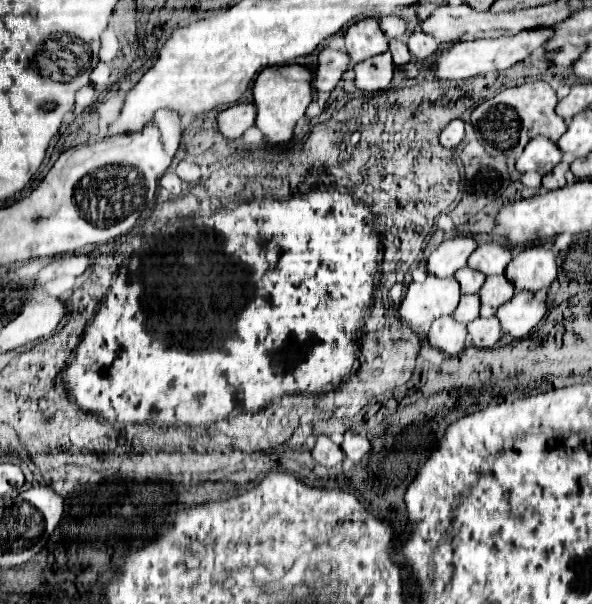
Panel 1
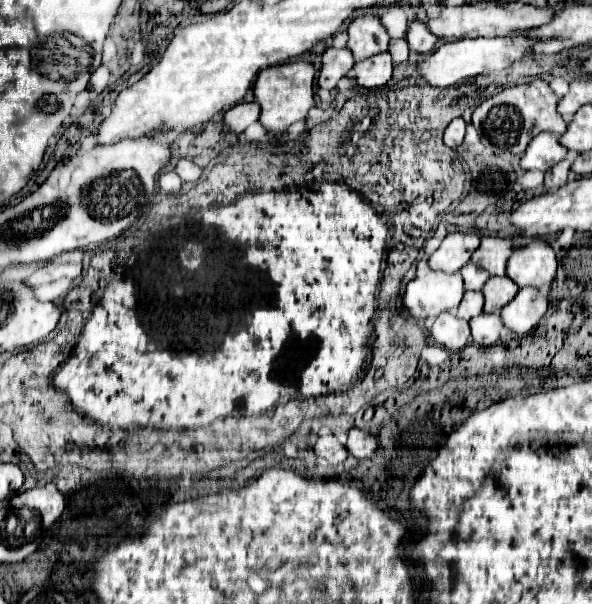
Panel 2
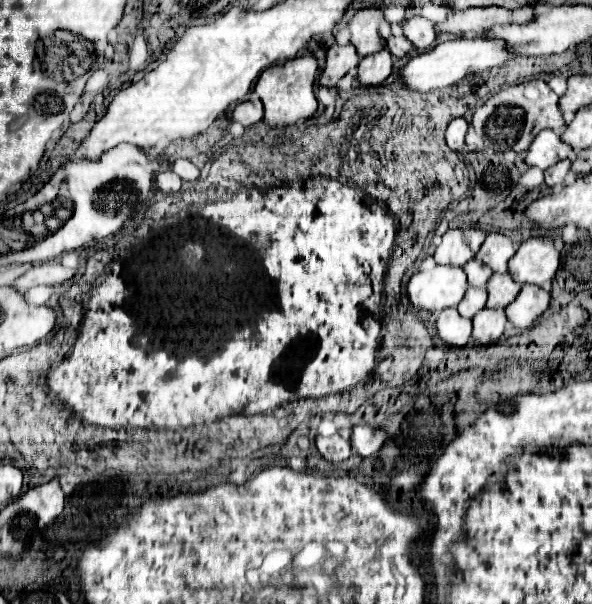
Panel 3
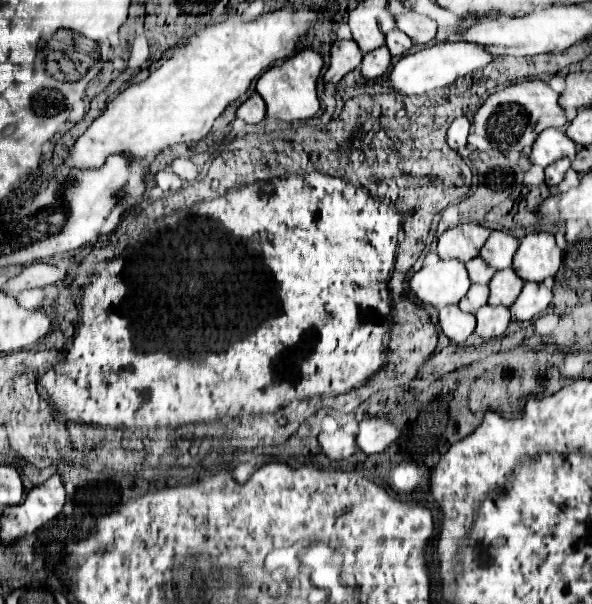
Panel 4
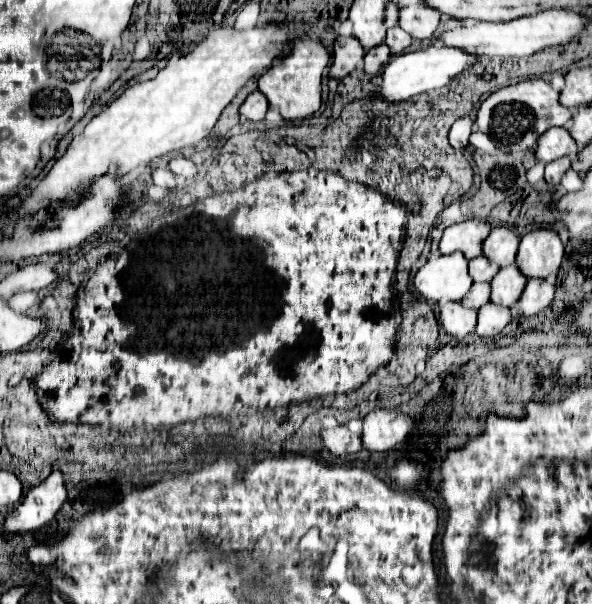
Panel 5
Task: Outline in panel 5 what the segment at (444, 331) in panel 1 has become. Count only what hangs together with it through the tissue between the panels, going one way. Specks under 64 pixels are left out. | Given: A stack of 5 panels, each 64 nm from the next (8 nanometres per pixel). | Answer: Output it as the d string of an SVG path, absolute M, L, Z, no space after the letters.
M448 302L440 308L442 328L456 340L464 340L476 328L476 310L464 308L460 302Z

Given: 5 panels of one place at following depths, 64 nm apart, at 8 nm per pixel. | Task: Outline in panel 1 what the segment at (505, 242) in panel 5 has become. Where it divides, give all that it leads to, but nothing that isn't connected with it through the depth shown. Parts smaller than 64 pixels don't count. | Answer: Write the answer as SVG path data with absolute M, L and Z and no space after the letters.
M488 242L472 252L472 256L468 258L468 268L474 268L486 276L502 274L508 266L508 260L512 260L510 248L506 248L504 244Z

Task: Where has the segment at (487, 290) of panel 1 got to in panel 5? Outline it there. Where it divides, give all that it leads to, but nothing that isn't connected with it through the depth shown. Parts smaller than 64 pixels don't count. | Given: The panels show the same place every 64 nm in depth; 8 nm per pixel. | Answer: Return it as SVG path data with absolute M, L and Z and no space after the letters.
M512 264L508 268L500 268L500 272L494 276L492 284L492 302L500 306L514 306L520 298L520 292L524 292L524 284L528 280L520 274L520 270Z

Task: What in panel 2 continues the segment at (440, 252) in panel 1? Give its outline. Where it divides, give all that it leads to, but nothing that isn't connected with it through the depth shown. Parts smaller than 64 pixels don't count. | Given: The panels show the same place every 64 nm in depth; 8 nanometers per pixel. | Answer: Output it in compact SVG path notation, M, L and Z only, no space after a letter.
M452 232L442 240L440 248L430 256L428 264L432 270L442 270L448 274L458 272L462 266L470 262L470 256L478 246L480 236L466 232Z

